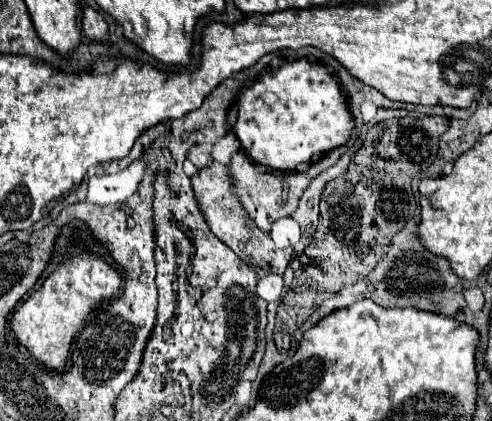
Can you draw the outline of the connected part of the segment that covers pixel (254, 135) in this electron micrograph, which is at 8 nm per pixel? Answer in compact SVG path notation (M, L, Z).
M307 58L263 74L237 94L237 122L233 124L233 132L235 136L239 132L241 148L253 162L273 170L291 172L297 164L321 160L329 150L349 140L351 128L353 118L337 78L325 66L311 64Z

